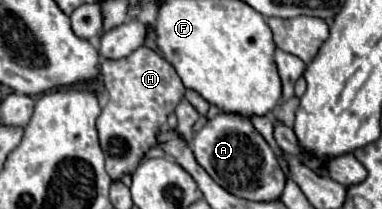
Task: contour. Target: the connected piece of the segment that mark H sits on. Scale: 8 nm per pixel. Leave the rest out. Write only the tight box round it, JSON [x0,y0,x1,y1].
[96,46,184,180]

